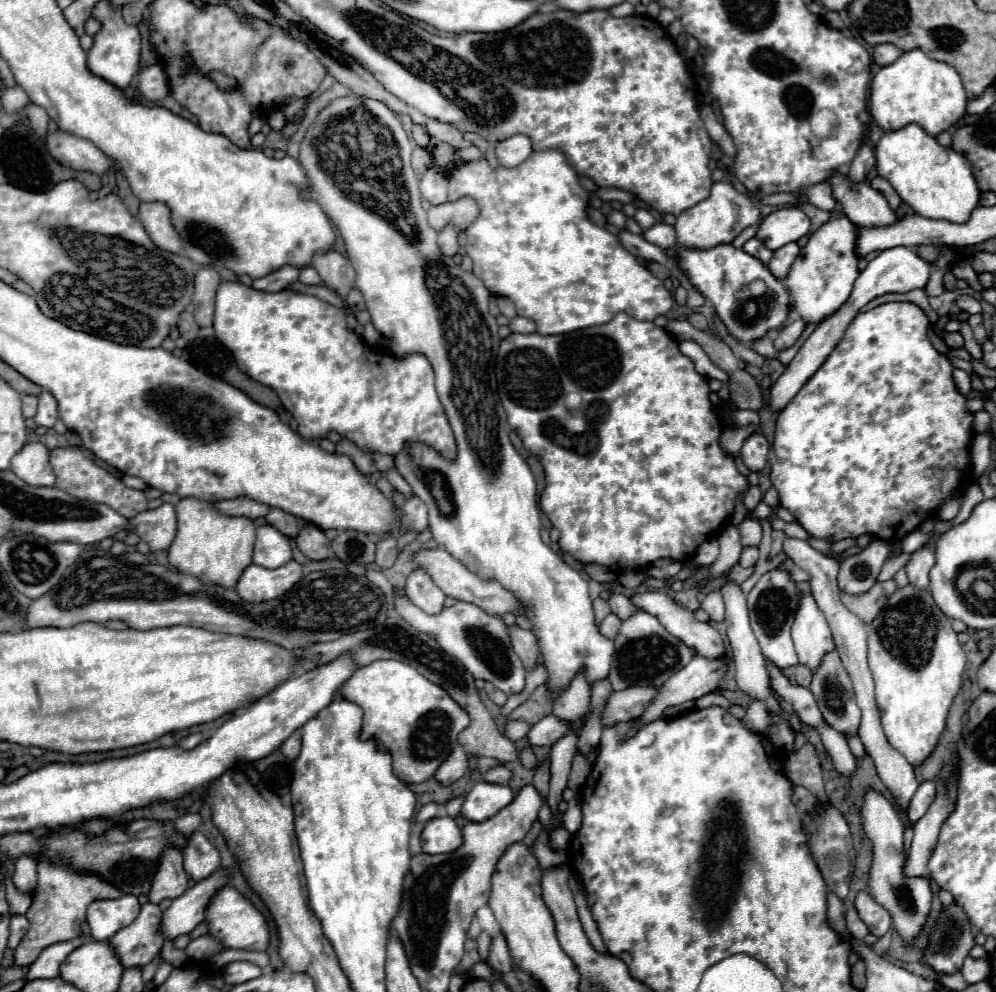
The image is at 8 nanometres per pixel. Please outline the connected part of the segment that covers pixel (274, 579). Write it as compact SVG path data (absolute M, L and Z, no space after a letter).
M289 561L279 569L249 565L239 577L235 591L247 603L263 603L287 593L301 577L303 567L297 561Z

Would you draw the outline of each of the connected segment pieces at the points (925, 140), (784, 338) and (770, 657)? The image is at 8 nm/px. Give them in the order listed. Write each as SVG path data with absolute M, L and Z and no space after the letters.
M905 125L885 133L875 147L875 159L877 173L887 179L899 197L919 215L965 223L979 205L977 181L965 157L957 155L951 147L939 145L937 139L927 135L919 125Z
M795 315L795 317L777 333L777 337L775 337L775 347L777 347L777 349L787 349L787 347L791 347L791 345L799 339L799 335L803 333L803 329L805 329L805 321L803 321L799 315Z
M773 569L761 575L761 579L755 583L755 587L747 595L751 627L761 645L761 653L769 663L773 663L779 669L787 669L799 663L793 641L791 641L791 633L789 633L793 625L793 615L797 611L797 601L799 601L797 585L791 581L791 577L785 571L779 571L779 569Z

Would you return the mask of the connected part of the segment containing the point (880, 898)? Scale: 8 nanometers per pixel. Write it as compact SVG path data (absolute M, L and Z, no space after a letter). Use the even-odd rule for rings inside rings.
M869 791L863 799L861 809L863 829L873 843L873 867L869 877L869 893L877 903L881 903L893 917L895 929L905 941L911 941L923 927L931 909L931 887L927 877L905 877L905 853L903 853L903 817L901 811L889 803L883 795Z

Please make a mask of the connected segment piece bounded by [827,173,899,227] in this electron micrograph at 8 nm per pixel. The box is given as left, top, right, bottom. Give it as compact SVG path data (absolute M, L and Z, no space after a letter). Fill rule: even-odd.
M843 173L829 175L827 183L831 185L833 199L855 225L885 227L899 219L885 203L885 197L879 191L873 191L869 183L855 183Z

